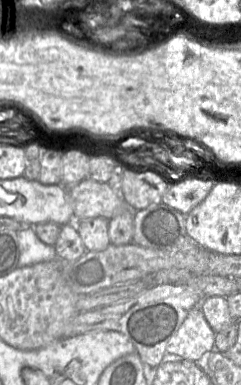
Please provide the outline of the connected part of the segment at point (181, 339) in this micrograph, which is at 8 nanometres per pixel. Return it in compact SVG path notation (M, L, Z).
M194 307L169 341L166 353L197 362L204 354L215 350L215 336L216 332L209 326L200 307Z

